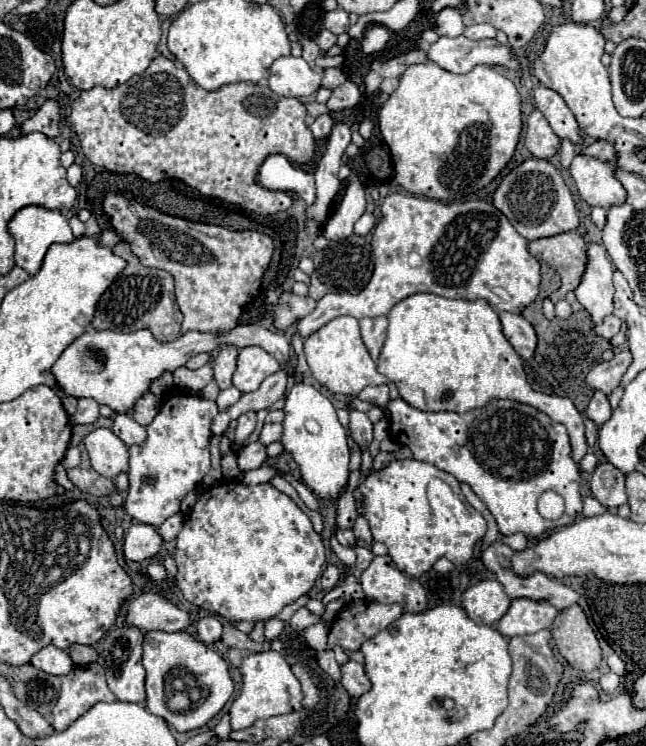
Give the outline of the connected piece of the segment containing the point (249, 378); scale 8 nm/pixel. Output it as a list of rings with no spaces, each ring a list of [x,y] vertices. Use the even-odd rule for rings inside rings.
[[[259,346],[241,348],[237,358],[237,370],[233,376],[233,386],[241,392],[255,392],[267,376],[279,370],[281,370],[279,362],[263,348]]]

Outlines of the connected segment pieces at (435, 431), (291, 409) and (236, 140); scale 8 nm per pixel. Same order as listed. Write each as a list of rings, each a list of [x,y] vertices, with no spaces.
[[[397,398],[387,404],[387,418],[391,438],[407,446],[415,460],[433,464],[471,486],[493,514],[503,536],[523,532],[527,538],[539,538],[551,528],[571,524],[583,510],[581,474],[571,458],[567,430],[533,406],[505,398],[457,414],[423,412]]]
[[[297,382],[285,402],[285,420],[283,420],[283,450],[293,456],[301,470],[305,486],[309,486],[319,498],[337,502],[341,490],[349,478],[349,458],[351,450],[347,444],[347,432],[339,424],[333,404],[311,384]]]
[[[157,56],[151,66],[143,72],[143,74],[137,74],[133,76],[129,82],[113,88],[113,90],[105,90],[105,88],[91,88],[87,92],[81,92],[77,100],[73,100],[71,104],[71,124],[75,128],[75,134],[81,142],[81,148],[83,148],[83,154],[97,166],[101,168],[107,168],[111,172],[117,172],[117,174],[137,174],[141,176],[143,180],[147,182],[159,182],[163,180],[165,176],[167,178],[177,178],[181,182],[185,182],[187,186],[199,190],[203,196],[209,196],[209,198],[219,198],[227,204],[236,204],[248,213],[256,215],[272,215],[279,210],[287,210],[291,204],[293,204],[293,198],[287,194],[287,192],[273,192],[273,190],[267,190],[267,188],[261,188],[257,182],[255,182],[255,176],[257,176],[257,170],[259,166],[263,164],[263,160],[271,154],[285,154],[289,160],[293,160],[295,164],[305,164],[307,160],[311,160],[313,152],[315,152],[315,140],[313,140],[313,134],[311,130],[307,128],[305,124],[305,116],[307,116],[307,108],[305,104],[299,100],[299,98],[285,98],[285,96],[277,96],[269,86],[263,86],[263,84],[249,84],[249,82],[239,82],[239,84],[231,84],[231,86],[223,86],[221,90],[217,92],[207,92],[203,88],[195,88],[197,84],[189,78],[187,70],[165,58],[165,56]]]

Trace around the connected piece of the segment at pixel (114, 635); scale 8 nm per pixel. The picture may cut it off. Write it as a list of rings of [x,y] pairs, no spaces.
[[[125,626],[105,634],[101,644],[101,658],[107,674],[107,684],[111,692],[117,696],[117,700],[123,700],[123,702],[145,700],[145,668],[141,664],[141,652],[143,652],[143,632],[139,632],[137,628]]]

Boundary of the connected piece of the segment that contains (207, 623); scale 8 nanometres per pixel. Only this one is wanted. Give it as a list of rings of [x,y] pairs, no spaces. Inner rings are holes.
[[[205,616],[195,626],[197,626],[197,638],[205,644],[215,644],[221,638],[221,622],[215,616]]]

